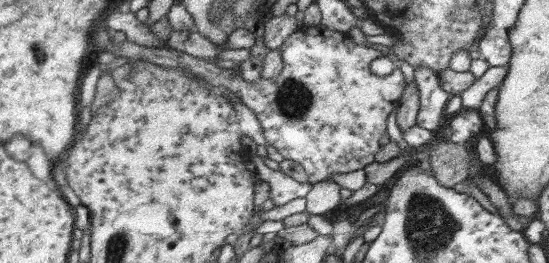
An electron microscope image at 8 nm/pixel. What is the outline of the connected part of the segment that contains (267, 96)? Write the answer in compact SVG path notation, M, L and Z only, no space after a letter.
M98 24L91 34L91 44L100 48L100 52L116 54L118 62L125 60L144 60L163 67L180 67L194 72L196 76L208 80L208 83L219 88L225 86L233 96L239 97L259 120L264 138L286 160L293 160L302 166L308 175L308 183L316 184L331 178L333 174L348 174L354 170L362 170L371 162L374 155L380 150L380 138L386 134L386 120L394 108L399 106L399 98L403 95L406 80L400 68L395 68L389 76L374 76L371 71L371 62L384 55L366 44L359 45L340 31L314 26L310 30L295 31L277 48L282 57L282 68L276 78L258 79L254 82L245 81L240 75L232 76L230 69L220 69L212 61L196 58L192 55L173 48L154 48L140 46L126 41L115 44L112 40L113 32L102 24Z

